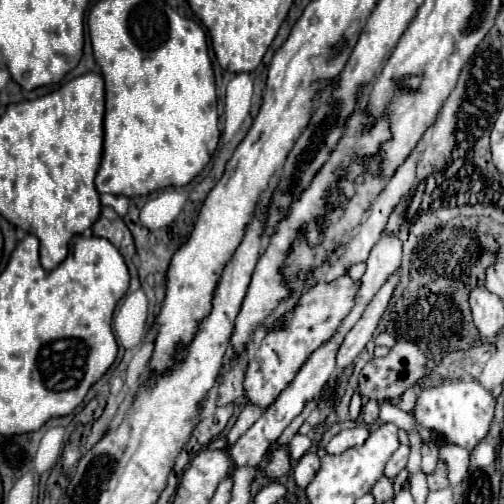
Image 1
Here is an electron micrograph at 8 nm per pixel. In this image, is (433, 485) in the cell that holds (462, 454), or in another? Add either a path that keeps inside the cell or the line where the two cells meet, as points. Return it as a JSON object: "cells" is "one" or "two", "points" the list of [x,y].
{"cells":"two","points":[[439,459],[445,461],[446,465],[448,466],[448,479],[450,482],[450,486]]}

